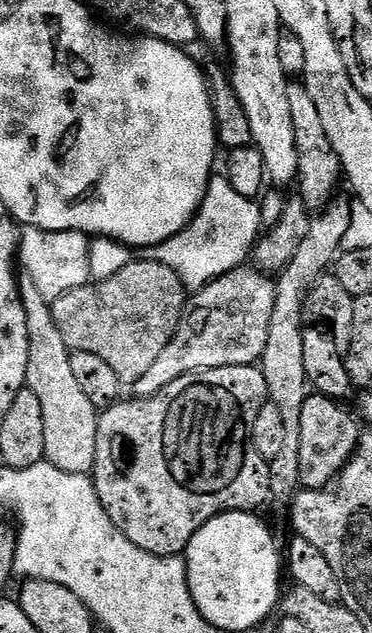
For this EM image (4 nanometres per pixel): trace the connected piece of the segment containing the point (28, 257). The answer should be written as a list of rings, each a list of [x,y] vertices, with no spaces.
[[[35,226],[19,229],[19,259],[24,262],[25,275],[32,280],[37,292],[48,303],[91,281],[89,237],[75,230],[42,230]]]

